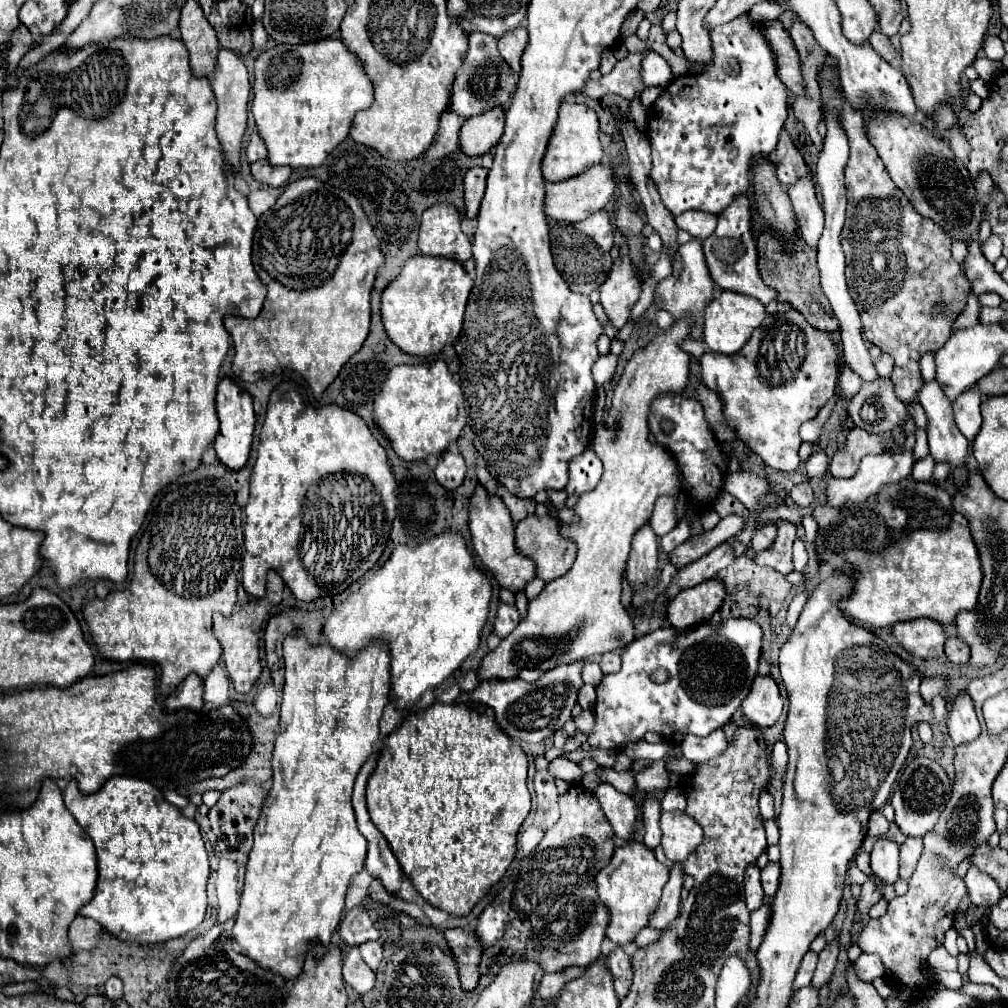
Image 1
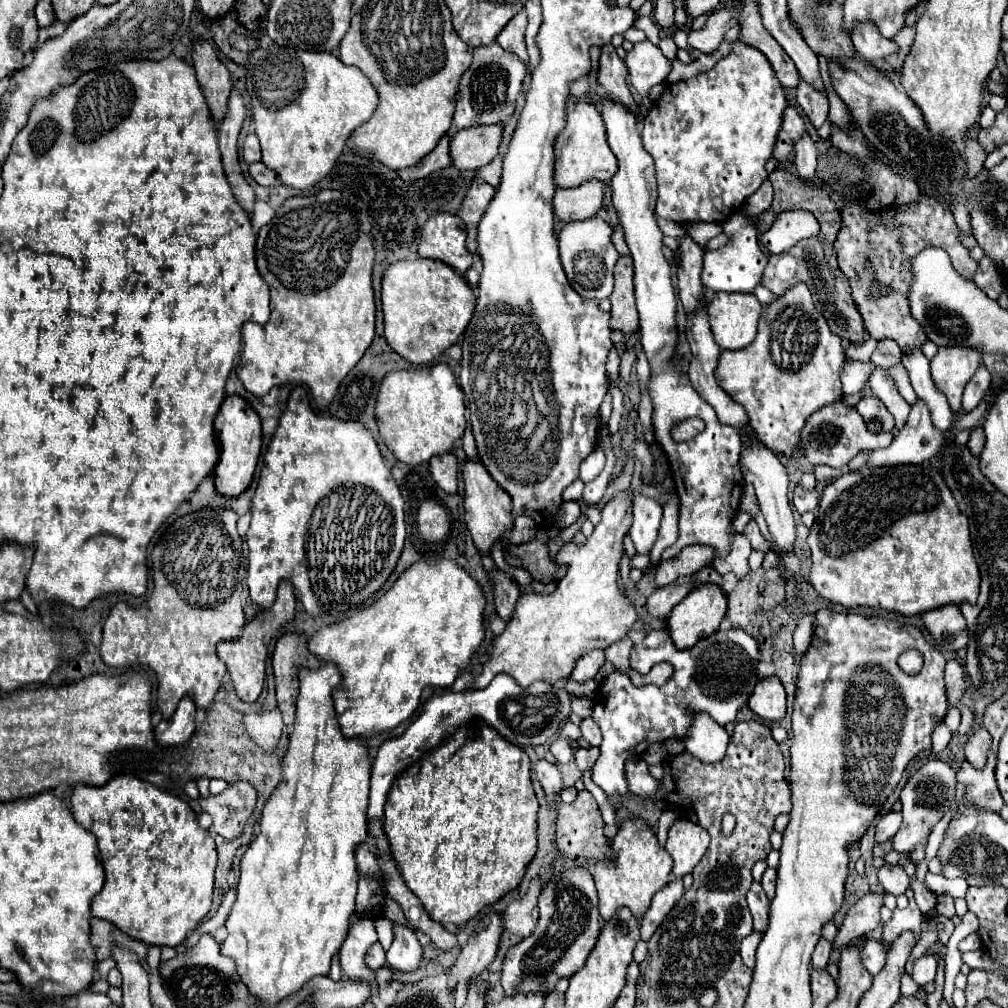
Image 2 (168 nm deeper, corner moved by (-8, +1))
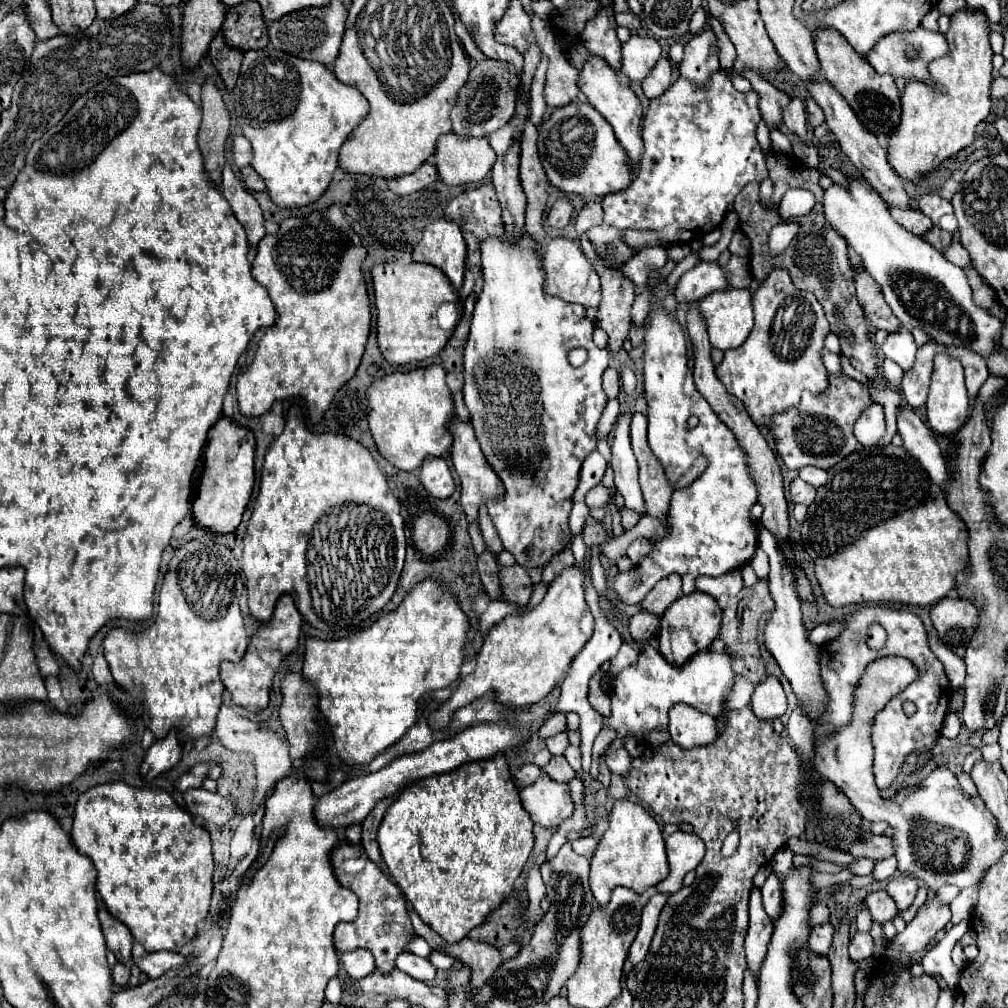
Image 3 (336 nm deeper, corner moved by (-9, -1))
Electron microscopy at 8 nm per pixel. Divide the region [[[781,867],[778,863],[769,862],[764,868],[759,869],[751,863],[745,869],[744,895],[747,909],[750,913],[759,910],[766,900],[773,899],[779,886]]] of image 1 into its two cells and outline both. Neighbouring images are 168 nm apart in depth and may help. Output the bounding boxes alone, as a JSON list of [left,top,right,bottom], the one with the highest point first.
[[760,861,781,900],[743,863,767,913]]

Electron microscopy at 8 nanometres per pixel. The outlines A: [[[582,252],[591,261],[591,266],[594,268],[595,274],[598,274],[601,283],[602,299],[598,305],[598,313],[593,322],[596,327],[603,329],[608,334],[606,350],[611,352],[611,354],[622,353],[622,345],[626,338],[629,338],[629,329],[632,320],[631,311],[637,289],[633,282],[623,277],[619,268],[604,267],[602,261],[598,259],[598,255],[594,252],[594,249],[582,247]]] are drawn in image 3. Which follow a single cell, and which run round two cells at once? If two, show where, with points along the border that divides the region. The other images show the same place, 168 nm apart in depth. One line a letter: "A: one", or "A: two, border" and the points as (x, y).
A: one

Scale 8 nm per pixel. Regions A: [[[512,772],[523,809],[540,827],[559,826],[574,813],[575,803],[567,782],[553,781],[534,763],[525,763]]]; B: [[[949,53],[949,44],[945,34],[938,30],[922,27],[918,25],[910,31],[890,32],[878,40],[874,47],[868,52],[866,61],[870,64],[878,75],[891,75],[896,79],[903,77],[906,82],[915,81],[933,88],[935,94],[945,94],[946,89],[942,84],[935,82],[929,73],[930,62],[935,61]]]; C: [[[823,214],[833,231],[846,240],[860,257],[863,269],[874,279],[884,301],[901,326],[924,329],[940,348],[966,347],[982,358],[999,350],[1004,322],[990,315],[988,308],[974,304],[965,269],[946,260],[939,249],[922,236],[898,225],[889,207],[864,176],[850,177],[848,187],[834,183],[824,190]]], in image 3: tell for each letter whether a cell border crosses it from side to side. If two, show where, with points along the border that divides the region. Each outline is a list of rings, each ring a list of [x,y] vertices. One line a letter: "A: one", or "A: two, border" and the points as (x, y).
A: two, border (541, 770), (533, 783), (519, 788)
B: one
C: one

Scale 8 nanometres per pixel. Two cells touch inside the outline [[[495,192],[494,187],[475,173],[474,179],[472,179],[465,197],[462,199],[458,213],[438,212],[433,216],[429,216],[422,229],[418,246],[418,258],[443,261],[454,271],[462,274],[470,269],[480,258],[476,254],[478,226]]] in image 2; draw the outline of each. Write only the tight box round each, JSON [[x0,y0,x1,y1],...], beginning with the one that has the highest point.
[[456,173,495,253],[418,212,479,274]]

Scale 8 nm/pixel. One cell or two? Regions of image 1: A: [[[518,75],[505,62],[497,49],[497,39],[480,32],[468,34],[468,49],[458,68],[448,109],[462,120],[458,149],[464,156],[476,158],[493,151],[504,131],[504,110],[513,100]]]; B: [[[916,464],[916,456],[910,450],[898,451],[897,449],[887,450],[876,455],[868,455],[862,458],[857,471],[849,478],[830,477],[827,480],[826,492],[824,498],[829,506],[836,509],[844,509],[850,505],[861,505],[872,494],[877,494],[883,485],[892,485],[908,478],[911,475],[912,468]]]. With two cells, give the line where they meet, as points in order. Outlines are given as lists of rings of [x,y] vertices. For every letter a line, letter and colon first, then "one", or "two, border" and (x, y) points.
A: two, border (503, 110), (493, 107), (462, 121)
B: one

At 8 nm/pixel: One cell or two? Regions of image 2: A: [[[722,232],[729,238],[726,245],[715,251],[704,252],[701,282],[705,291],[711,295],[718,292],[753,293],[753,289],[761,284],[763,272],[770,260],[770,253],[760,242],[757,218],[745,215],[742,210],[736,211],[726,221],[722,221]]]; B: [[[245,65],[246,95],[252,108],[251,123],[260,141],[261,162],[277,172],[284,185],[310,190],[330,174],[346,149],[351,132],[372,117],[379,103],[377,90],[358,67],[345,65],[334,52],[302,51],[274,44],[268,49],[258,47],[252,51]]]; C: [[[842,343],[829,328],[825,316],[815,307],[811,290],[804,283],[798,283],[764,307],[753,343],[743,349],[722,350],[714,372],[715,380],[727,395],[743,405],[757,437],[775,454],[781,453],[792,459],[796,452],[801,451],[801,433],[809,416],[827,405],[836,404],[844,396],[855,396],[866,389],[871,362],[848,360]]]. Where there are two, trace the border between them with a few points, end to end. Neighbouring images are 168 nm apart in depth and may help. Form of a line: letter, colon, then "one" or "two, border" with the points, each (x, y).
A: one
B: one
C: two, border (847, 359), (841, 372), (841, 386), (844, 395)

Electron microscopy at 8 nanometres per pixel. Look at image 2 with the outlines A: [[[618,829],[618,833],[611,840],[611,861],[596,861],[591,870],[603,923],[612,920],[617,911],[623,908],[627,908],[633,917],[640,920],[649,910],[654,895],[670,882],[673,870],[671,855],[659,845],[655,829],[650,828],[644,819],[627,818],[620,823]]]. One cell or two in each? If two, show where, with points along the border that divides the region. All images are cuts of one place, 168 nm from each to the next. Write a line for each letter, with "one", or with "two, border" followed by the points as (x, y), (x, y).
A: one

